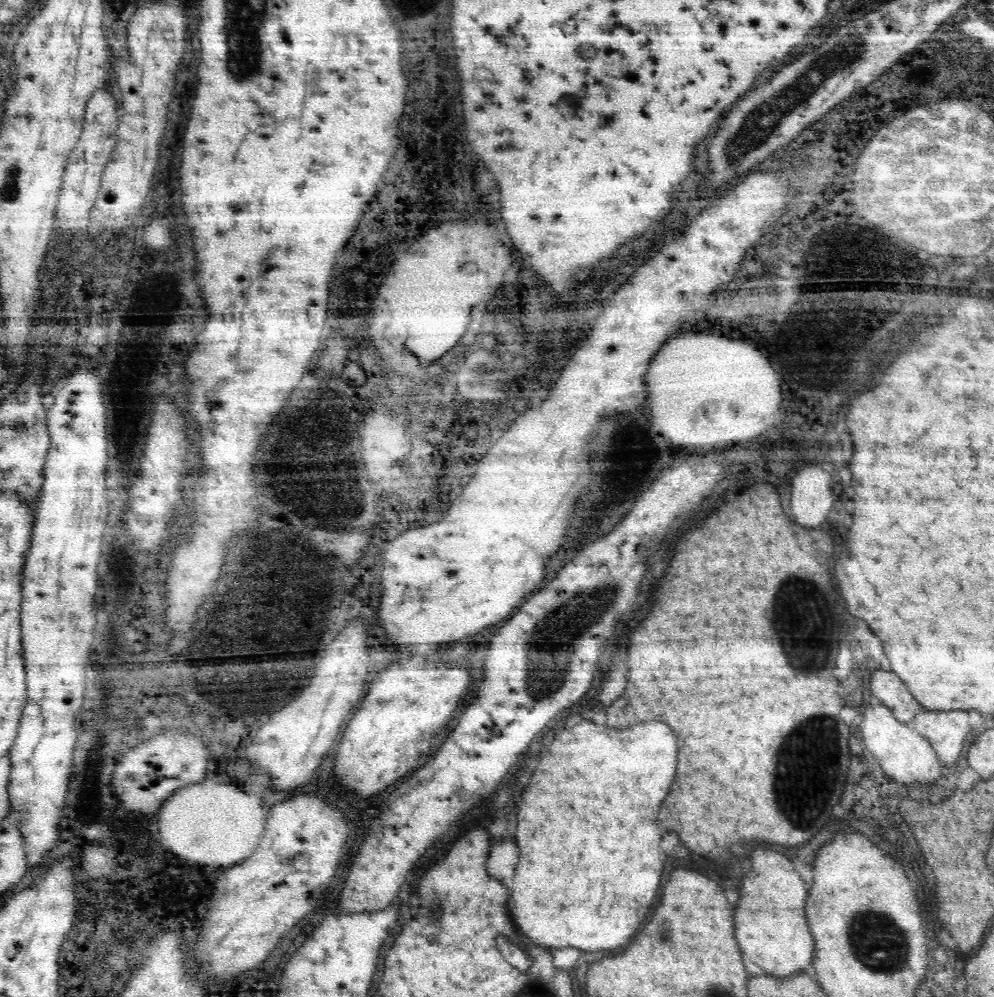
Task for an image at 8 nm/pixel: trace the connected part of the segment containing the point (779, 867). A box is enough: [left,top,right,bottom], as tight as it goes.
[734,848,814,978]

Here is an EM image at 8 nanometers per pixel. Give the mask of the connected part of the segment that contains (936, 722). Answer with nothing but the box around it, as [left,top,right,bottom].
[910,710,970,768]

